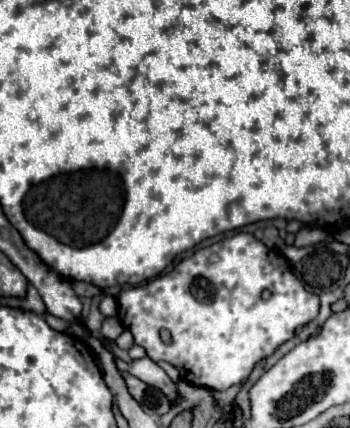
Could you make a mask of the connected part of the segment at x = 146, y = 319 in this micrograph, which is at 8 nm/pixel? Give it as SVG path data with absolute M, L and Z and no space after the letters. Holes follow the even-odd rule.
M238 232L232 238L196 250L174 266L172 272L158 276L142 286L124 288L118 294L118 318L134 336L134 344L142 346L146 354L160 362L166 360L180 370L180 378L206 386L212 390L224 390L240 384L240 372L252 372L254 364L270 356L282 342L290 340L302 324L308 324L318 314L318 296L304 290L290 270L286 258L266 248L248 232ZM264 290L272 292L268 300L262 298ZM166 328L172 334L172 344L164 344L160 330Z

